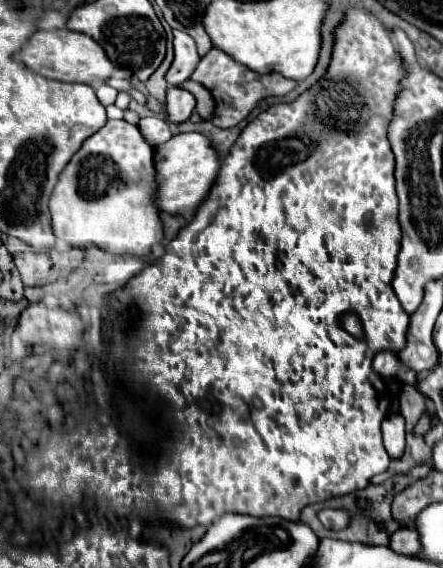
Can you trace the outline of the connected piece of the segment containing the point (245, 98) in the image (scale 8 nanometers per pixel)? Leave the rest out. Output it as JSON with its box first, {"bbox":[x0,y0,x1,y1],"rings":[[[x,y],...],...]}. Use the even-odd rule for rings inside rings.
{"bbox":[193,49,297,129],"rings":[[[211,49],[209,55],[205,55],[193,75],[193,81],[201,83],[203,87],[207,87],[215,99],[215,113],[213,113],[213,125],[221,127],[221,129],[229,129],[235,127],[237,123],[241,123],[249,111],[257,105],[257,101],[261,101],[263,97],[271,97],[271,95],[285,95],[289,93],[297,83],[291,79],[285,79],[277,73],[269,73],[269,75],[259,75],[251,69],[247,69],[245,65],[239,65],[237,61],[233,61],[229,55],[225,55],[219,49]]]}

